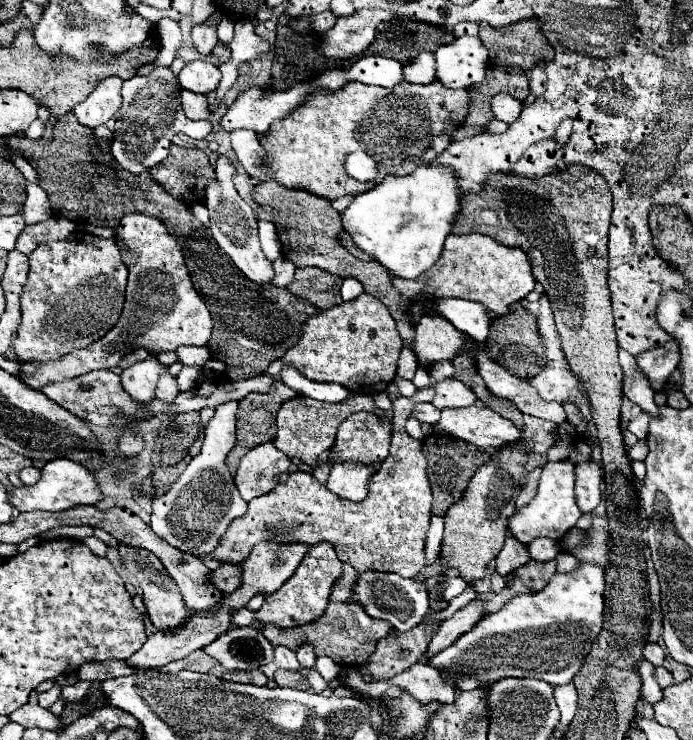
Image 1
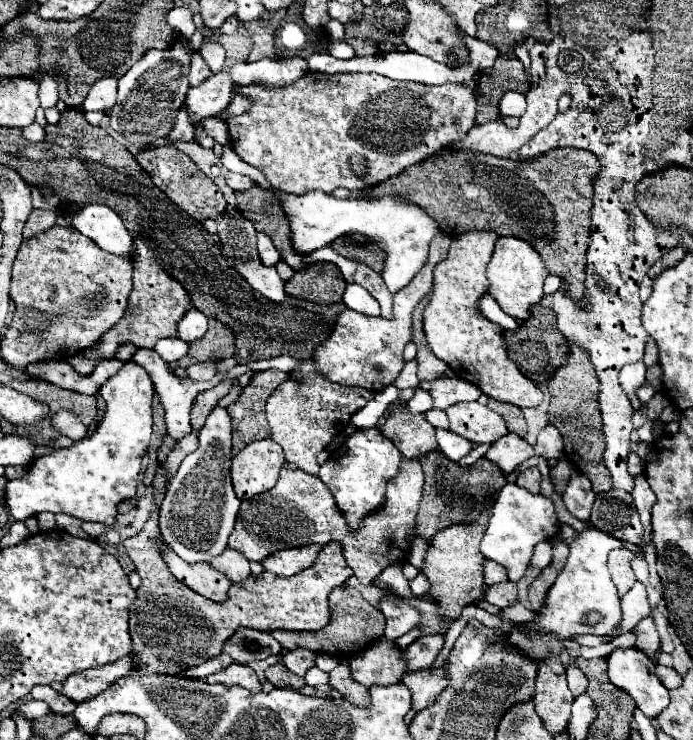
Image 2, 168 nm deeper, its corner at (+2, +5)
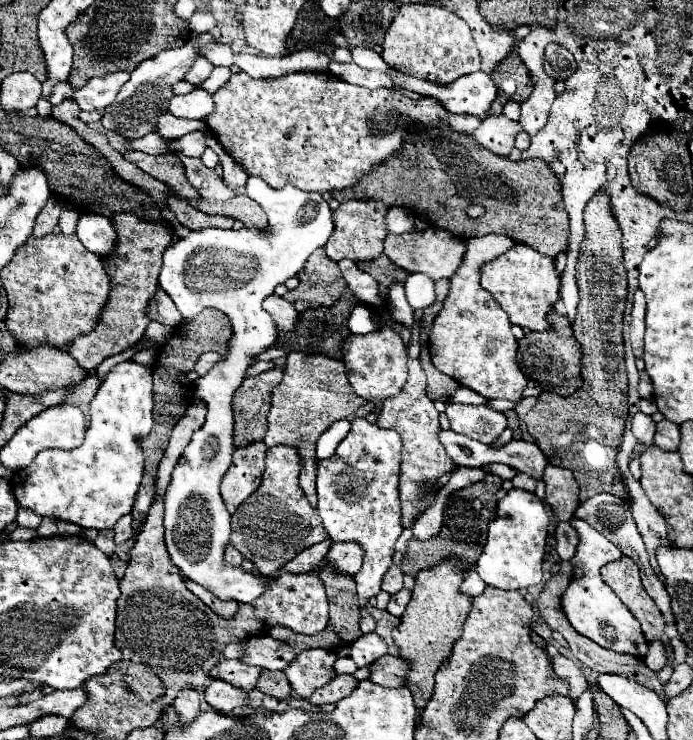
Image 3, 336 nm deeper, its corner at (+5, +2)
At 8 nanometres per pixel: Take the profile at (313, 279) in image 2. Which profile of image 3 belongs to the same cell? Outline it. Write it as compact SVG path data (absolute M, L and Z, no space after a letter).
M323 248L315 250L303 270L297 274L299 286L295 290L289 290L283 298L295 306L297 312L303 312L307 308L321 308L331 306L337 302L345 288L345 278Z

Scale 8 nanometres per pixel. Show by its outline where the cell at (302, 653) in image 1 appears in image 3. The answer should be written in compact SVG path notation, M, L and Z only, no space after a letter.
M303 650L285 670L291 690L299 698L309 698L317 688L325 686L335 678L335 664L337 656L331 650Z

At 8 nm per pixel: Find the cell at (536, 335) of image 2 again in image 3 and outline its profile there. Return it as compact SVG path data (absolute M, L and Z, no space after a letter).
M549 312L547 322L551 324L549 330L545 332L527 332L519 340L519 354L517 354L517 364L523 370L523 374L529 380L535 380L543 390L555 392L559 396L571 396L579 386L583 386L581 380L581 346L575 342L571 322L557 314Z

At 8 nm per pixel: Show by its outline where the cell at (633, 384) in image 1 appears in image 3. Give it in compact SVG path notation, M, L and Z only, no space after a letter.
M637 412L631 420L631 430L635 434L635 438L645 446L645 448L651 448L653 446L653 434L655 434L655 422L645 416L643 412Z

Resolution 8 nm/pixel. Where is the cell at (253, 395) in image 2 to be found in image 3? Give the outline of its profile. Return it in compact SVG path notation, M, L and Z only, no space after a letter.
M283 366L245 378L233 398L235 448L243 448L265 436L267 414L271 408L271 390L281 382Z

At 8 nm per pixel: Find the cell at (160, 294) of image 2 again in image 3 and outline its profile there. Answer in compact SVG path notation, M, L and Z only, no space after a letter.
M157 288L153 300L149 302L149 318L157 320L163 326L177 326L181 322L181 314L177 310L177 306L173 304L173 300L167 296L165 290Z

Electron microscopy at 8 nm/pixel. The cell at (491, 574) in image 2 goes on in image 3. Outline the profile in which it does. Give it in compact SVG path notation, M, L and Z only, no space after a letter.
M471 570L471 572L467 572L467 576L465 576L465 580L463 580L463 586L461 586L459 590L463 590L463 594L475 598L475 596L483 594L485 588L487 588L487 586L481 582L479 574L475 574L475 570Z

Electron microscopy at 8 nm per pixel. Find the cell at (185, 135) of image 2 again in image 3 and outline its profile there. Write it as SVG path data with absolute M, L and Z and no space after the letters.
M147 134L145 138L137 138L137 140L125 142L125 148L157 156L157 154L165 154L167 152L167 144L169 144L169 140L161 138L159 134Z

